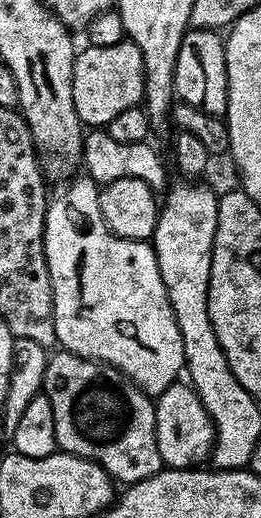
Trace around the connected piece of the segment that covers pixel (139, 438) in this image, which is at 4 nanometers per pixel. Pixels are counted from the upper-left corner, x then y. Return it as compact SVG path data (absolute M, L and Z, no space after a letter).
M64 350L54 351L47 362L43 394L51 402L51 410L55 414L55 438L60 451L103 466L107 475L113 477L114 481L121 483L122 480L125 486L138 484L140 480L151 478L156 472L162 471L161 455L155 438L157 406L154 397L148 396L118 368Z

